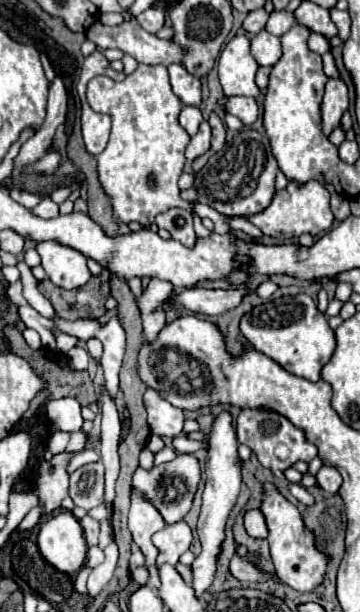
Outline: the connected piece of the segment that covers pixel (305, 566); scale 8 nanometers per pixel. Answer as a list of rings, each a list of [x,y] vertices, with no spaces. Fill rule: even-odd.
[[[270,483],[264,485],[264,501],[262,501],[262,513],[266,517],[268,523],[268,543],[270,543],[270,557],[276,569],[276,575],[282,583],[290,585],[292,589],[306,593],[306,591],[314,591],[324,575],[326,575],[326,555],[322,555],[322,551],[318,551],[318,547],[314,547],[314,535],[310,535],[310,531],[306,531],[306,525],[302,523],[302,517],[298,513],[298,509],[286,501],[276,489],[270,487]]]

